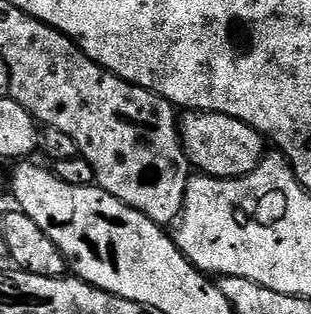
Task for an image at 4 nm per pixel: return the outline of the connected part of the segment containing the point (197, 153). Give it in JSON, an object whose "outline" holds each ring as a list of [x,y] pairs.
{"outline":[[[186,110],[180,116],[179,130],[190,164],[198,172],[212,175],[215,179],[238,179],[251,173],[261,164],[267,151],[266,140],[260,131],[223,113]]]}

